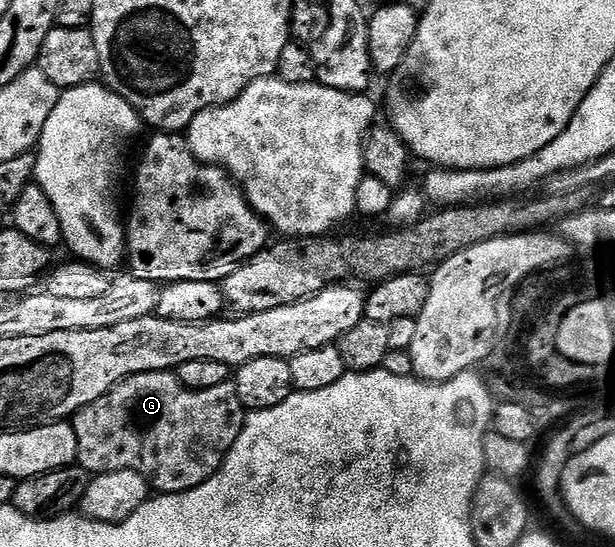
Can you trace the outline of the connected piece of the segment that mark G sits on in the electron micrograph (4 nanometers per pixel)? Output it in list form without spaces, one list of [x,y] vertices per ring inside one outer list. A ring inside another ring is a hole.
[[[174,371],[142,372],[126,376],[121,383],[113,385],[97,402],[89,402],[73,417],[77,434],[77,464],[89,473],[133,470],[147,479],[156,493],[188,492],[201,486],[229,454],[233,442],[241,434],[245,423],[245,409],[241,398],[237,398],[234,383],[209,386],[195,392],[186,388]]]

